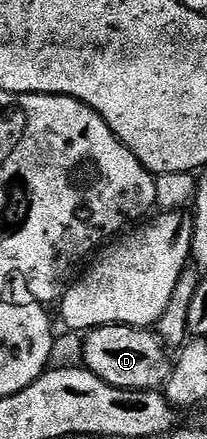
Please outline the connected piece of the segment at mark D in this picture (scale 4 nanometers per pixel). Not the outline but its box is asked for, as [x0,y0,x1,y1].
[79,324,171,392]

